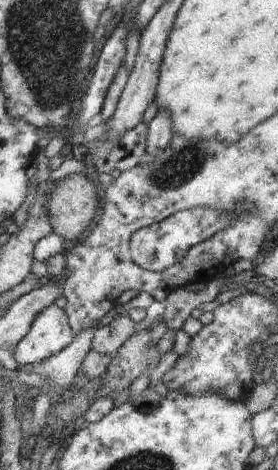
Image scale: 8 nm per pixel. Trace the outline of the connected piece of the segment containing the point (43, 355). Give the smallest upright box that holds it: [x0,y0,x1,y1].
[16,304,75,367]

